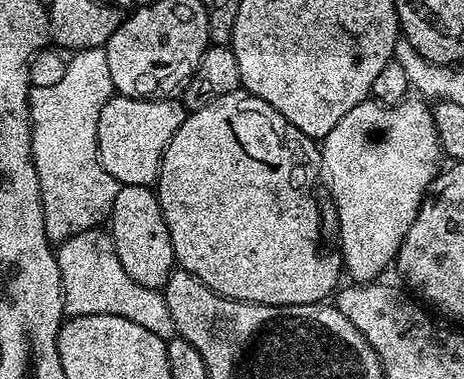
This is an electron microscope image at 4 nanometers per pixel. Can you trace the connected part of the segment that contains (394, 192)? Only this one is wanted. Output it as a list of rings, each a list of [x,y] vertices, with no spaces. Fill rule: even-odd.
[[[416,96],[391,104],[375,100],[359,102],[334,124],[334,128],[330,128],[320,146],[320,168],[336,201],[334,211],[339,226],[340,254],[344,257],[342,266],[347,277],[348,274],[352,277],[349,279],[356,282],[379,279],[380,273],[395,263],[402,240],[406,232],[410,232],[410,224],[414,224],[414,216],[418,216],[418,208],[436,179],[439,158],[442,158],[442,151],[432,111],[427,101]]]

